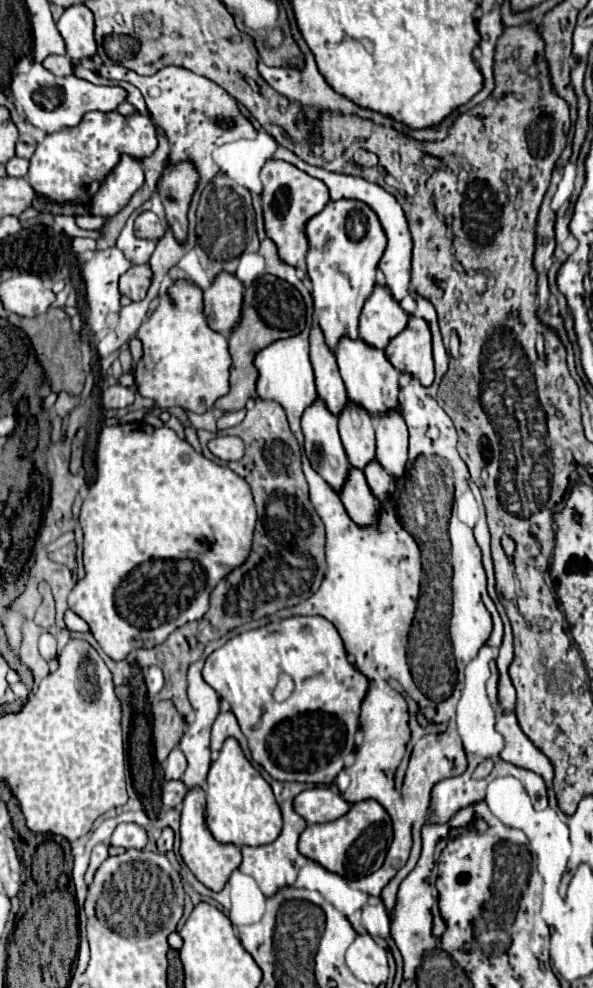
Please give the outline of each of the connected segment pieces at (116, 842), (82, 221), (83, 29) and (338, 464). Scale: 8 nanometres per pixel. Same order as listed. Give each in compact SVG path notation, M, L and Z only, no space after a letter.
M120 823L110 837L110 845L124 847L124 849L130 849L130 847L144 849L146 843L148 843L146 831L136 823Z
M80 215L80 217L76 217L76 225L80 227L80 229L100 229L102 225L106 223L106 219L102 219L102 217L92 217L92 215Z
M86 5L66 7L56 25L66 41L68 57L74 65L78 65L84 57L92 57L96 53L94 15Z
M316 399L302 415L302 433L306 437L306 455L314 463L314 469L336 489L340 491L340 485L344 485L344 473L348 473L348 457L344 453L340 435L338 435L338 423L336 417L328 411L326 403L322 399Z

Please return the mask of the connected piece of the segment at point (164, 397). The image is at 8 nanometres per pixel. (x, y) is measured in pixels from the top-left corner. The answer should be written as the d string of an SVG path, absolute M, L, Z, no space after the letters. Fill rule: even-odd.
M176 279L162 295L156 311L138 329L144 345L142 363L136 365L134 379L142 397L154 399L158 409L182 407L186 411L204 413L214 401L228 393L230 353L222 333L210 329L204 317L202 289L186 279Z

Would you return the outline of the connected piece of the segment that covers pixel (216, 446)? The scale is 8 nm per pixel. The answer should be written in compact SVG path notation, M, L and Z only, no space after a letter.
M230 435L214 437L208 443L208 449L222 461L238 461L244 455L244 443L240 441L240 437L230 437Z

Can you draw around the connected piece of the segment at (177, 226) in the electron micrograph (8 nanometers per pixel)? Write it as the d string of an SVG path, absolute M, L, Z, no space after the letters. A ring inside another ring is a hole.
M184 161L184 165L176 165L176 169L168 169L168 173L162 175L162 201L166 221L172 227L174 237L178 241L184 241L188 233L186 213L196 185L198 185L196 169L192 169L188 161Z

